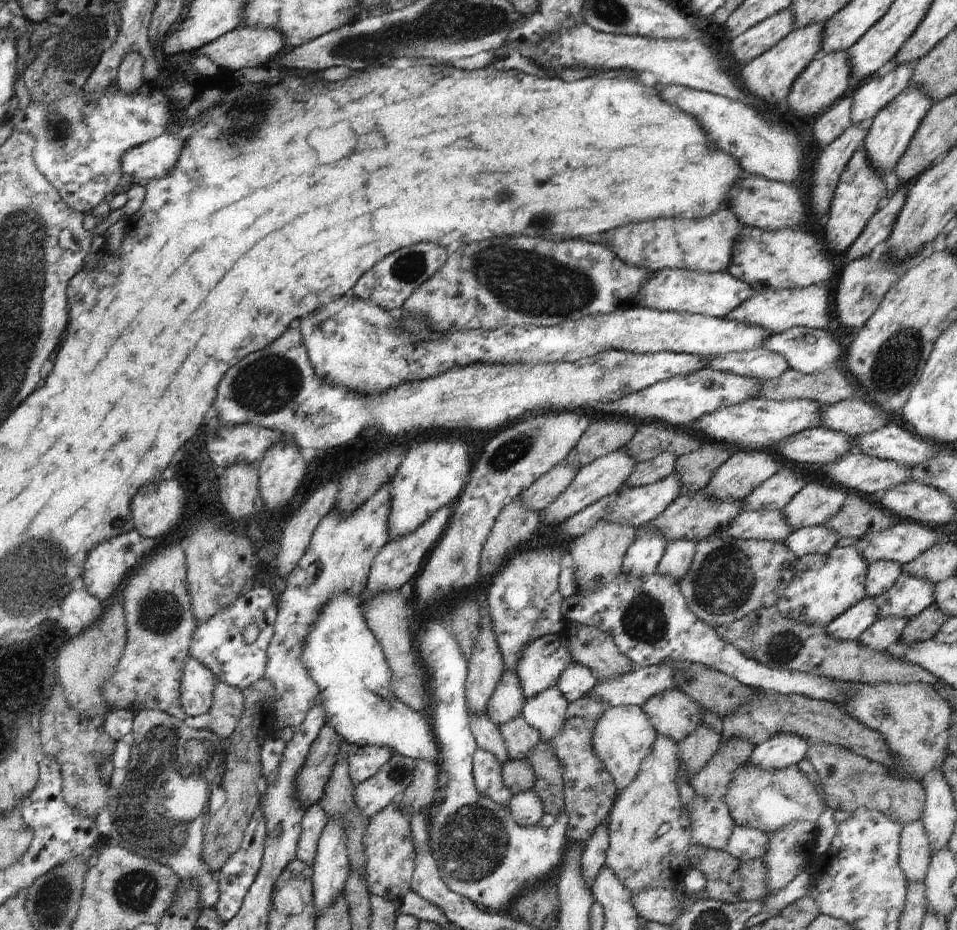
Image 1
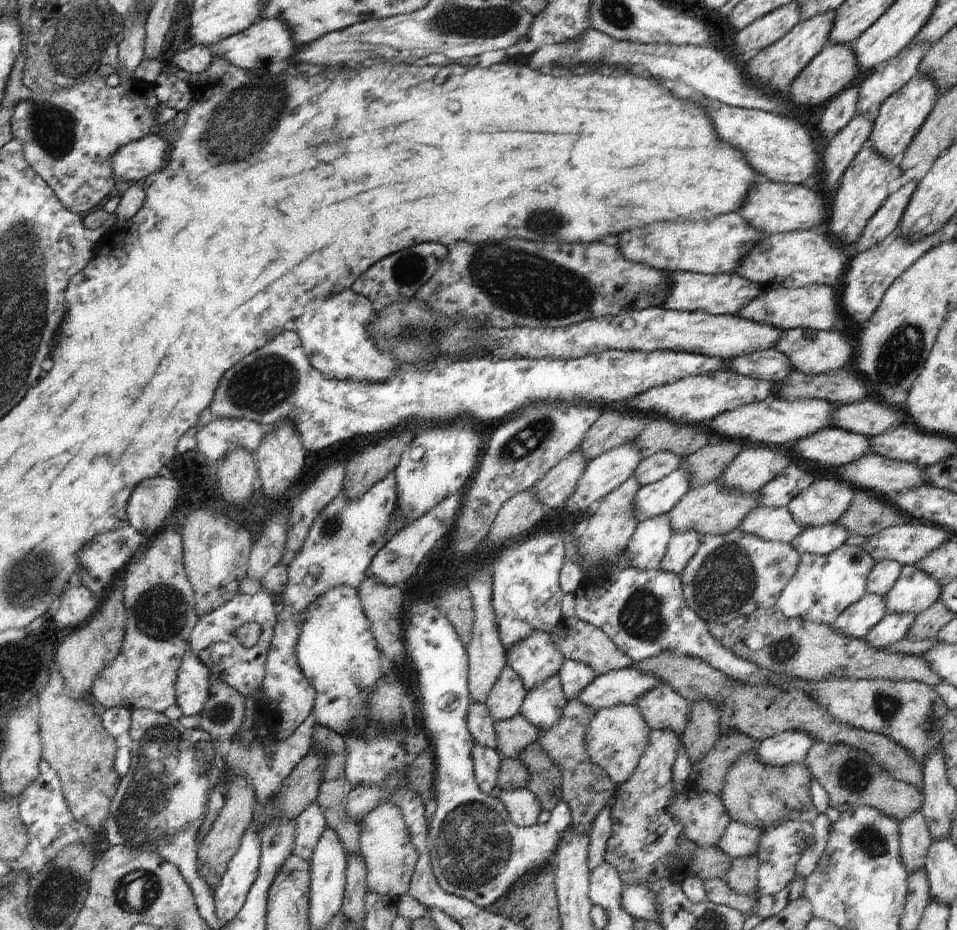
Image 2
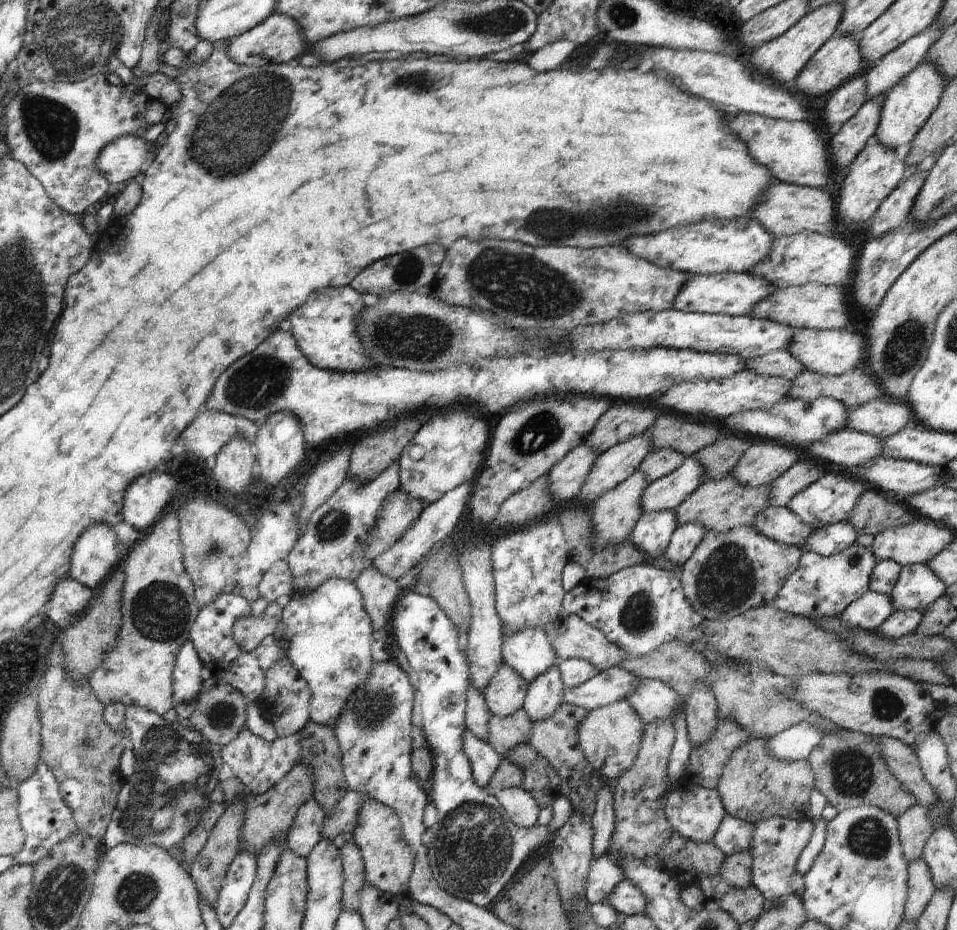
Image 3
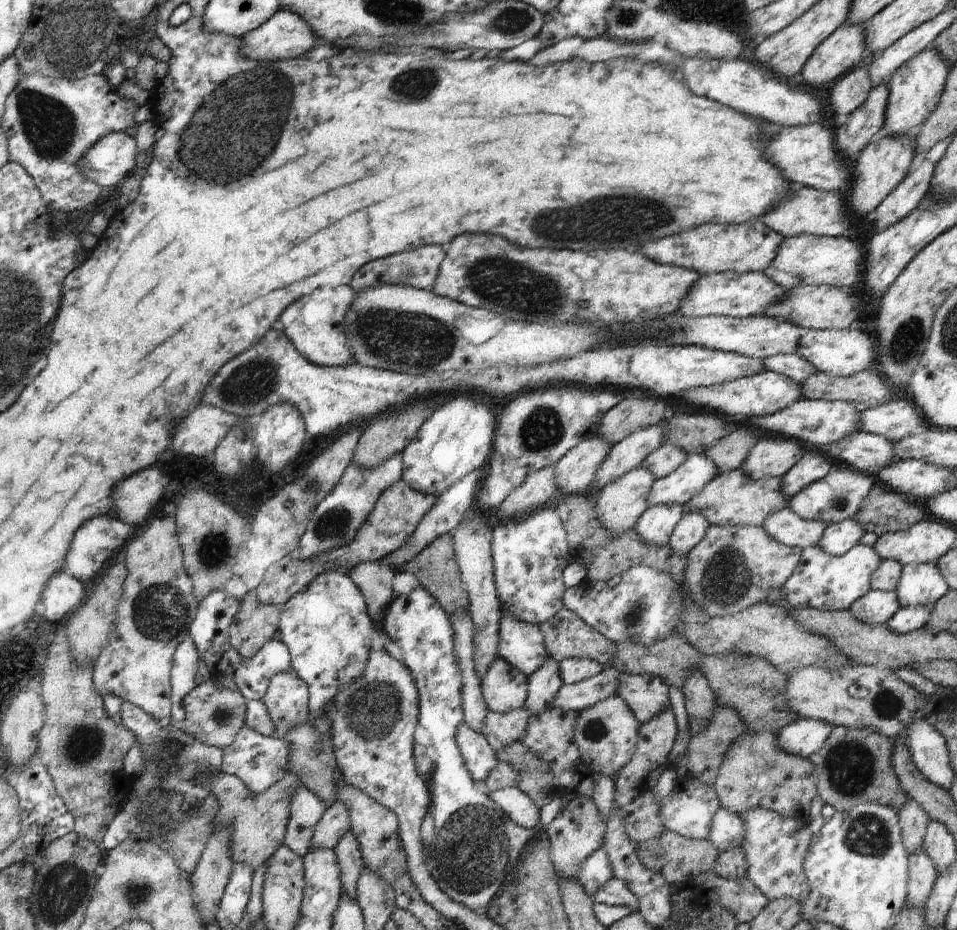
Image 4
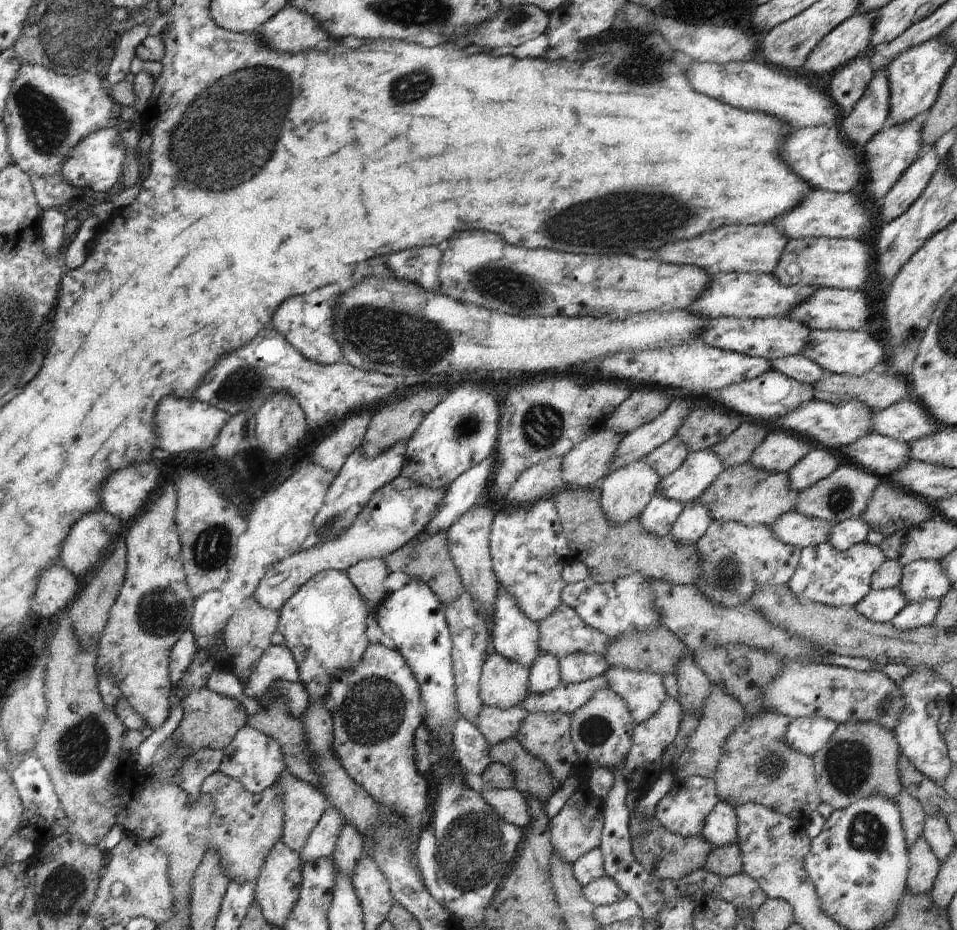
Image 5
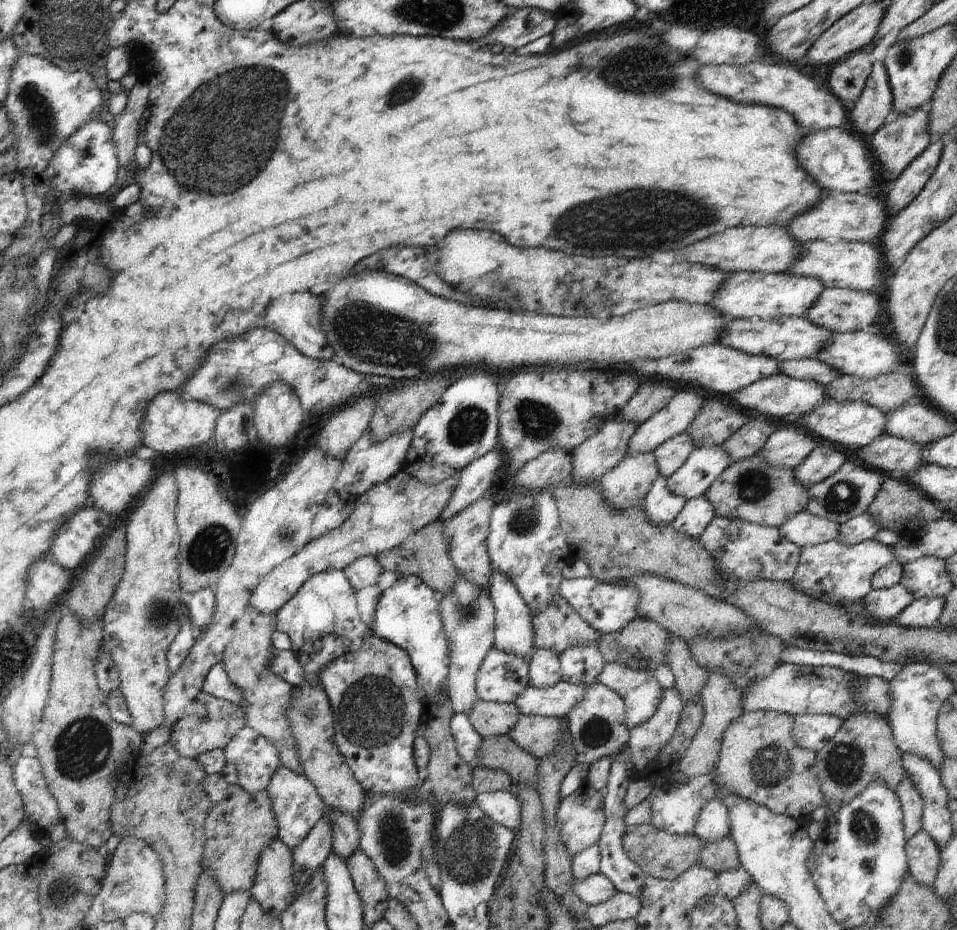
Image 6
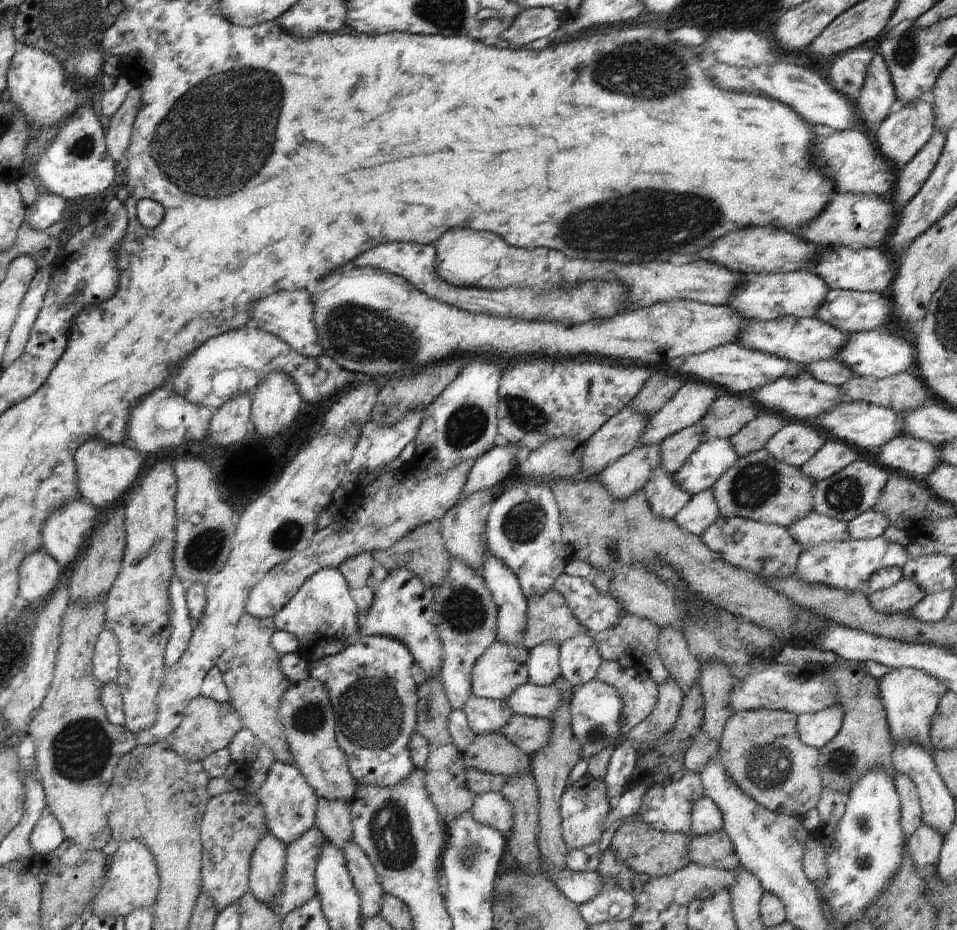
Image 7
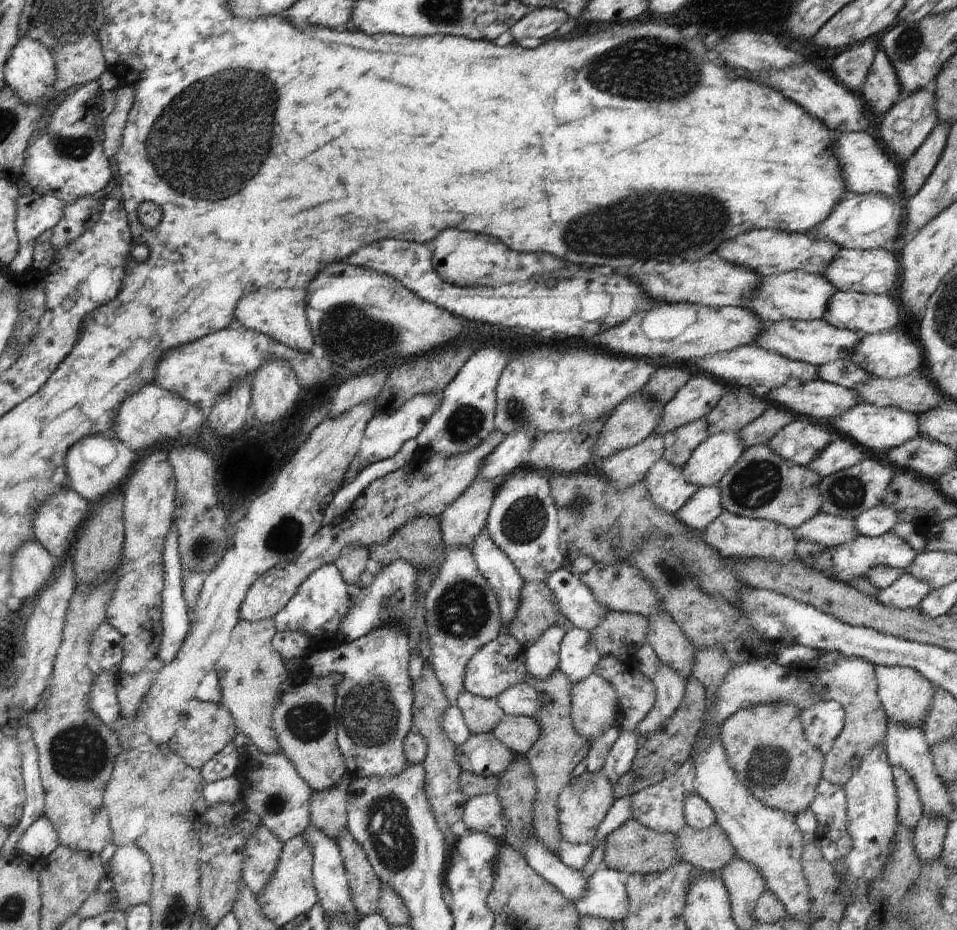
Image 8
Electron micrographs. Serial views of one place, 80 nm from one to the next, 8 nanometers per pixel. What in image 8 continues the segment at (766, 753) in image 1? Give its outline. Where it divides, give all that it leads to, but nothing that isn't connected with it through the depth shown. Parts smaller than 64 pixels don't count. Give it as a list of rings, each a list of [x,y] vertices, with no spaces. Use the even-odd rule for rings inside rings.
[[[820,701],[801,712],[801,725],[806,740],[824,749],[842,732],[845,710],[836,701]]]

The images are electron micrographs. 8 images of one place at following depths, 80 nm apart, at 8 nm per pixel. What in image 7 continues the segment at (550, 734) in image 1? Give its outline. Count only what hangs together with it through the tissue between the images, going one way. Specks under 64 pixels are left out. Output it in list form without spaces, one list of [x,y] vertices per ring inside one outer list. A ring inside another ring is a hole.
[[[544,643],[529,650],[527,658],[528,683],[545,687],[561,676],[559,648],[554,643]]]

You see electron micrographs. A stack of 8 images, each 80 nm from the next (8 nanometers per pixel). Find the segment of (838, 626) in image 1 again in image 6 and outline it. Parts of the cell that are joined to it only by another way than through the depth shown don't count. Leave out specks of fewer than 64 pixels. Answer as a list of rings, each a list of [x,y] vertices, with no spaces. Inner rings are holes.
[[[900,582],[885,589],[872,589],[863,598],[863,607],[876,621],[888,623],[894,621],[914,600],[914,595]]]

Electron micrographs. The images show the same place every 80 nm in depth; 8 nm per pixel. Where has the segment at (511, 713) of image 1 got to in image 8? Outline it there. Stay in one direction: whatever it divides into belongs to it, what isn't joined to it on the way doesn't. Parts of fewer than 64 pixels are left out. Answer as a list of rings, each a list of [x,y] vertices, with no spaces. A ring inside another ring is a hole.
[[[501,632],[468,661],[463,682],[465,690],[479,697],[495,699],[512,685],[522,683],[526,678],[524,650],[512,635]]]

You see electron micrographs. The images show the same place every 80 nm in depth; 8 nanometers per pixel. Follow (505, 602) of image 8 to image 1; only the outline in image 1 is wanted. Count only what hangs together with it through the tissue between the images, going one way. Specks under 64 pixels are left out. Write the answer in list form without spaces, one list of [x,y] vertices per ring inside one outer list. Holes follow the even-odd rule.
[[[557,634],[541,636],[533,640],[515,670],[524,698],[530,698],[556,687],[560,675],[574,662],[569,650]]]

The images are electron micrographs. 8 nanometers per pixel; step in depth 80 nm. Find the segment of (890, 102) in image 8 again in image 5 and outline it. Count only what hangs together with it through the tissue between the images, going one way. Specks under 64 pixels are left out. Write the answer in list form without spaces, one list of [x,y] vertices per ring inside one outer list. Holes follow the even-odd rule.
[[[886,70],[873,75],[853,111],[839,121],[844,140],[861,149],[884,128],[889,116],[889,82]]]

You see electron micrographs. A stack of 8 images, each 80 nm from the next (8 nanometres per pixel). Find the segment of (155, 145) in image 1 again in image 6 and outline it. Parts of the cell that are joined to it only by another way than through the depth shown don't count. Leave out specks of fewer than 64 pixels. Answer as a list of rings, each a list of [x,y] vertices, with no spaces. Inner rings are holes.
[[[92,119],[77,131],[54,153],[47,166],[47,179],[63,199],[72,196],[100,196],[106,194],[118,178],[119,160],[113,128],[100,119]]]

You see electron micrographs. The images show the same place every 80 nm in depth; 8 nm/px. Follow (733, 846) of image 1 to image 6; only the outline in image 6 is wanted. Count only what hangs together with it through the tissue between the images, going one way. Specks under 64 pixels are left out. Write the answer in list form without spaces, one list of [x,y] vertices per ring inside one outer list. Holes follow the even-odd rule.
[[[718,797],[702,807],[694,827],[694,834],[706,843],[730,837],[729,810]]]

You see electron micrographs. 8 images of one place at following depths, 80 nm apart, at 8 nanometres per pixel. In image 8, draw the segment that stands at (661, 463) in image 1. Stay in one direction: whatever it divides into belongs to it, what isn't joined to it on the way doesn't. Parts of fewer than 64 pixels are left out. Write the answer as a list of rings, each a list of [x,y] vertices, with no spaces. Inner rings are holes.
[[[701,418],[665,434],[663,458],[672,466],[683,467],[696,447],[709,437],[707,428],[706,419]]]

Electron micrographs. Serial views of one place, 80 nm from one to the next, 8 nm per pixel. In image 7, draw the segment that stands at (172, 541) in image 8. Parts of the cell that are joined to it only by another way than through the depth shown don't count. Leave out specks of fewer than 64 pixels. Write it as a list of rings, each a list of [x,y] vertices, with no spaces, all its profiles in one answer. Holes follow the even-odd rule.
[[[174,574],[169,586],[171,635],[167,642],[164,655],[165,666],[168,669],[173,664],[176,664],[178,659],[184,654],[193,635],[195,624],[189,615],[185,595],[186,591],[186,584]]]

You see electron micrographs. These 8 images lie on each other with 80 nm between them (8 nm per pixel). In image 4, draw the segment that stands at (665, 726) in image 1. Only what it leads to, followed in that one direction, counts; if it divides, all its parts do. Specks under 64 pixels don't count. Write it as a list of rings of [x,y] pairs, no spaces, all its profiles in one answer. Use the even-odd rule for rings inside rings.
[[[622,673],[618,696],[630,707],[641,723],[671,708],[669,686],[658,677]]]

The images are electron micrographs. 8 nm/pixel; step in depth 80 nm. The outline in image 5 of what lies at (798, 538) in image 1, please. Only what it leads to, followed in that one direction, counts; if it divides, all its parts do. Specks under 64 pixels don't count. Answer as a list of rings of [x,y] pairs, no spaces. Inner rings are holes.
[[[861,516],[849,518],[833,524],[826,543],[830,544],[834,550],[844,552],[855,544],[864,543],[870,532],[870,527]]]

